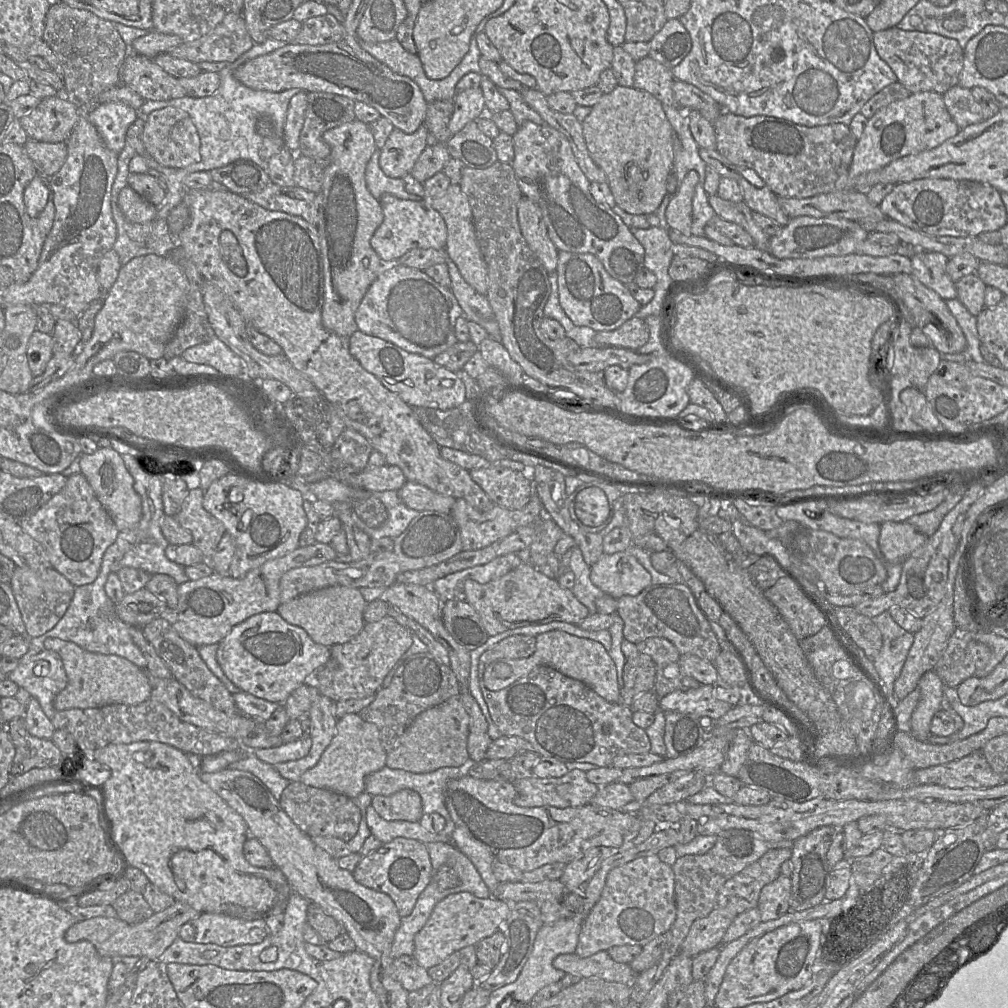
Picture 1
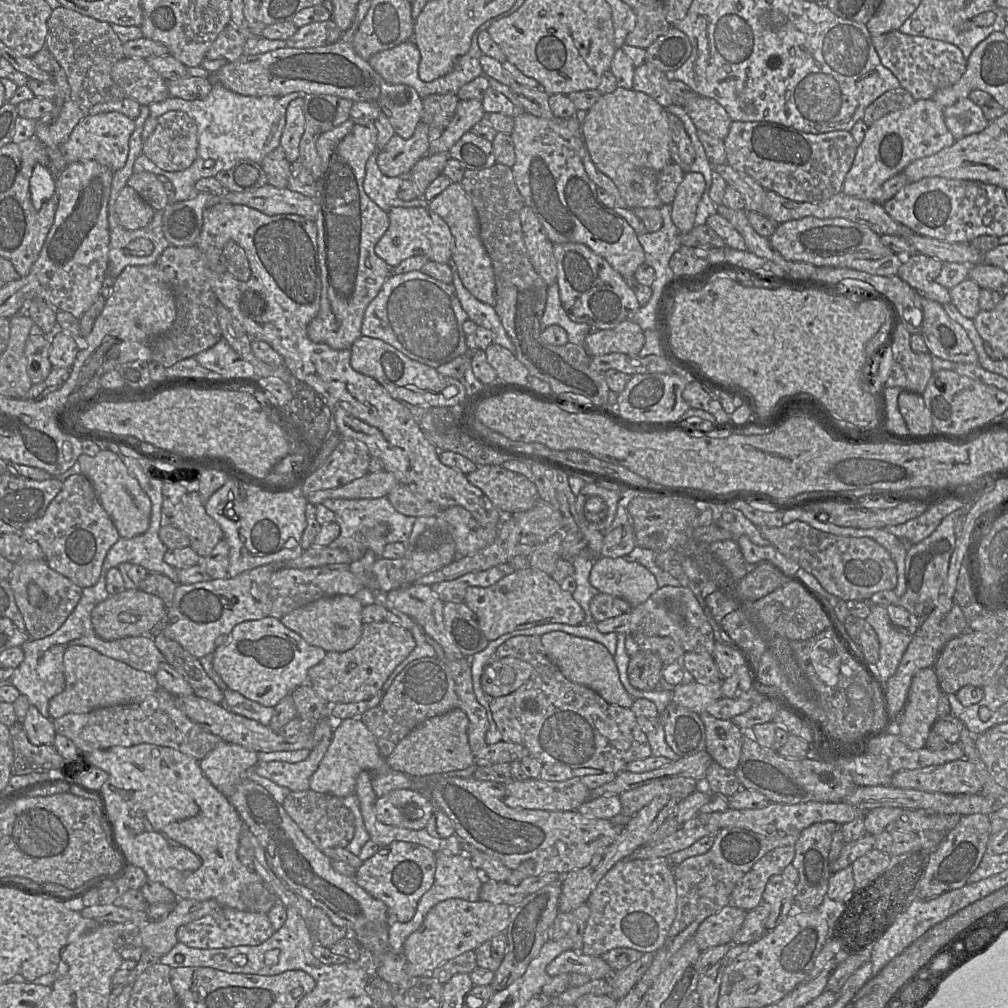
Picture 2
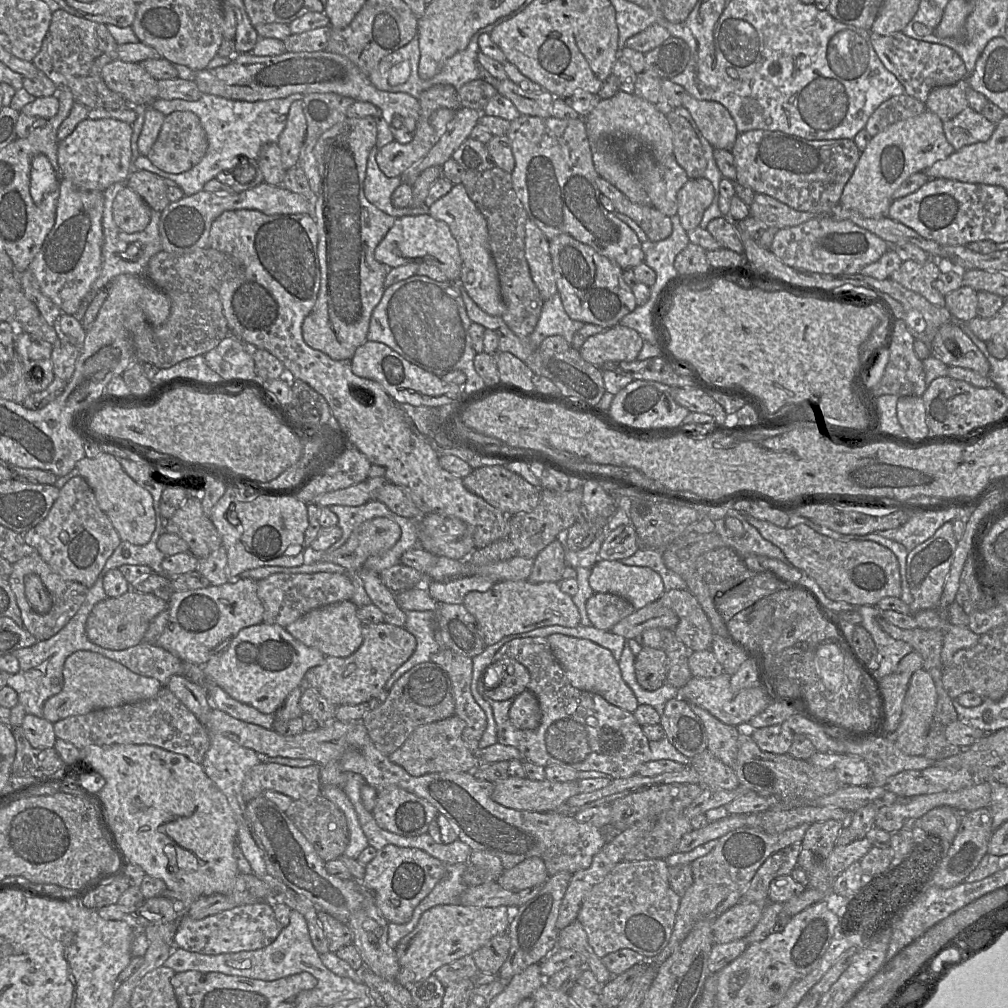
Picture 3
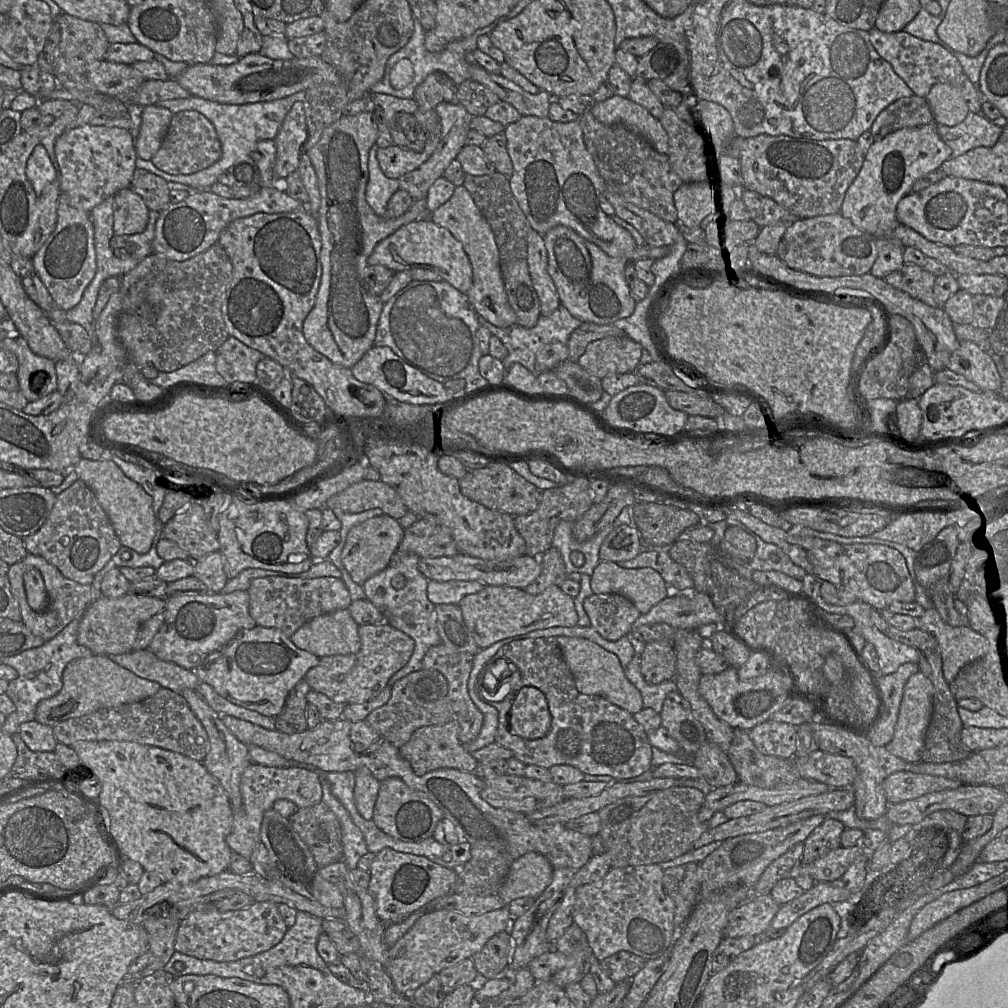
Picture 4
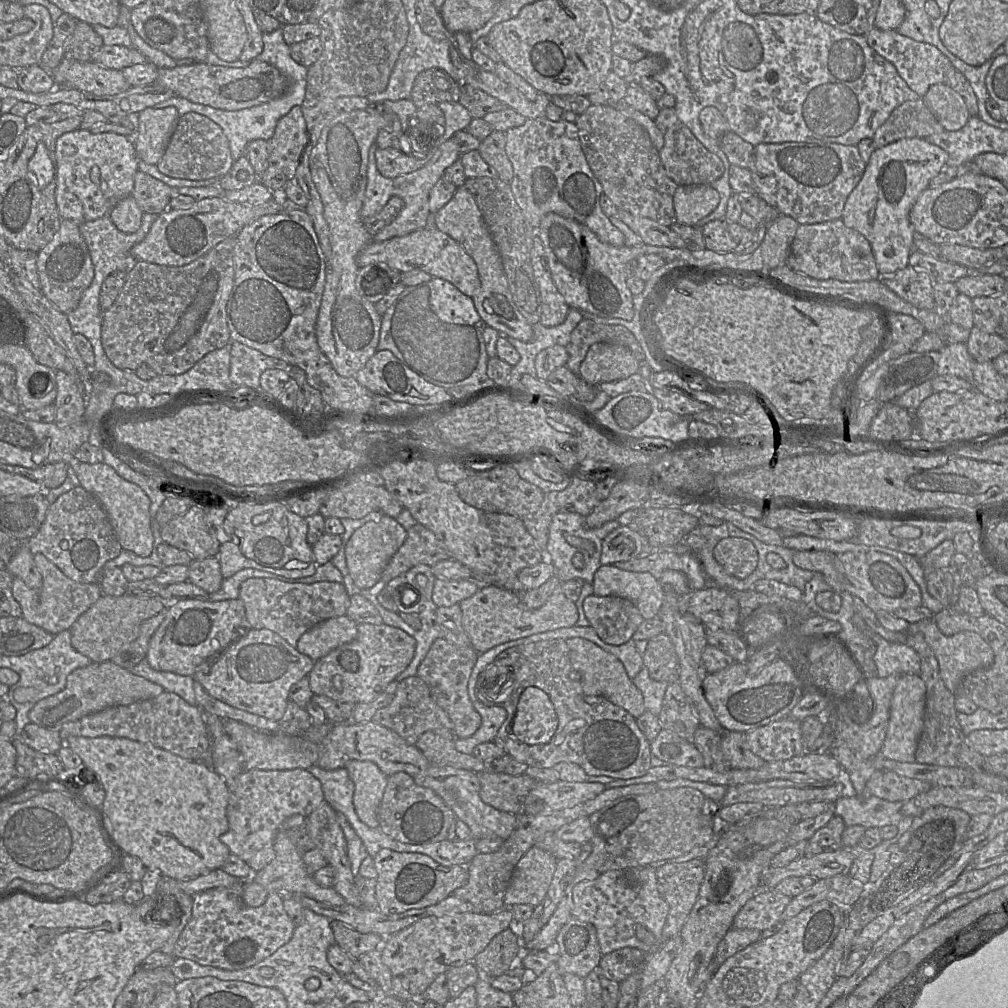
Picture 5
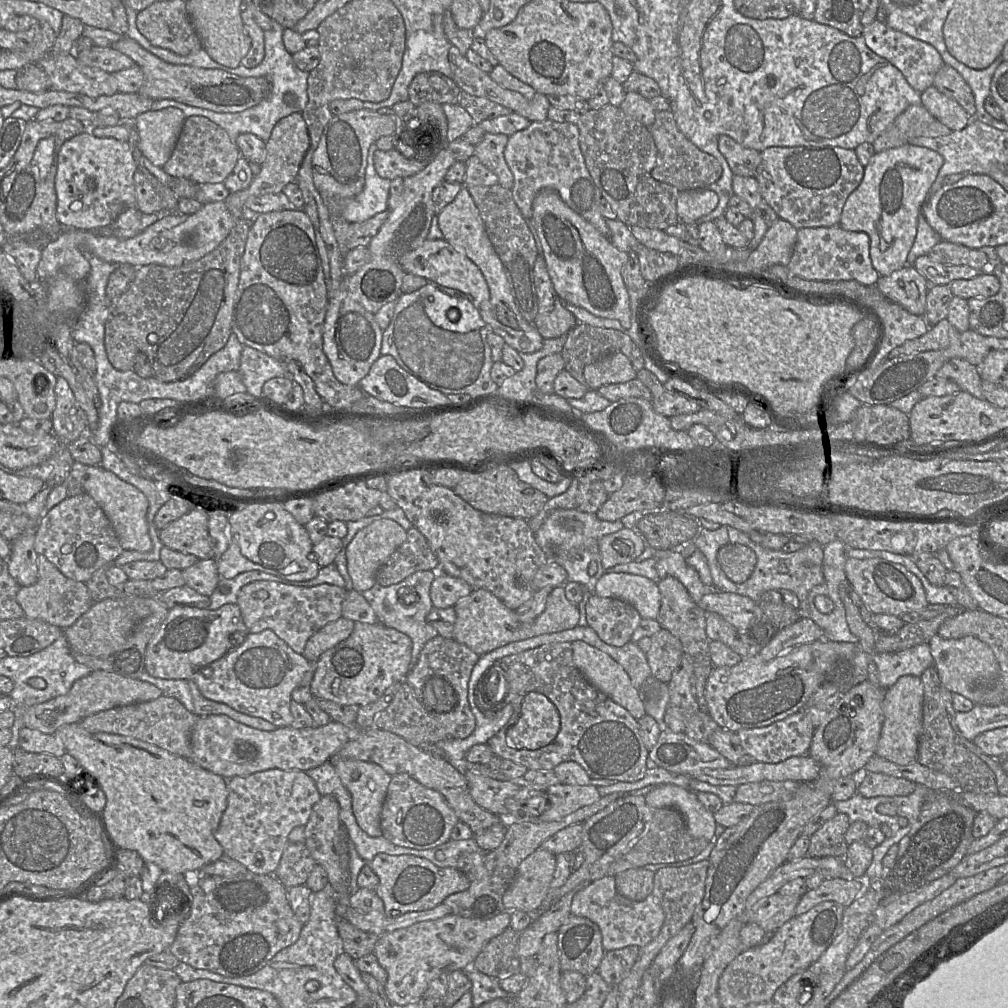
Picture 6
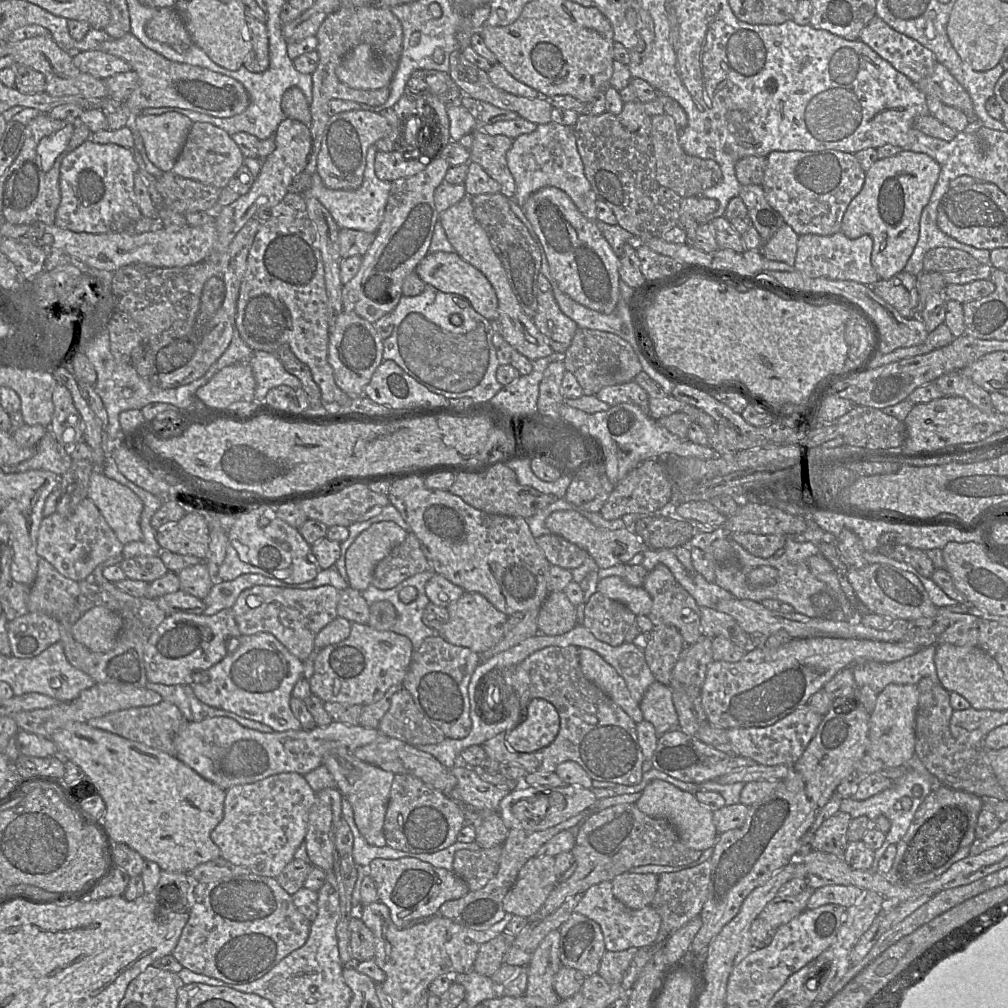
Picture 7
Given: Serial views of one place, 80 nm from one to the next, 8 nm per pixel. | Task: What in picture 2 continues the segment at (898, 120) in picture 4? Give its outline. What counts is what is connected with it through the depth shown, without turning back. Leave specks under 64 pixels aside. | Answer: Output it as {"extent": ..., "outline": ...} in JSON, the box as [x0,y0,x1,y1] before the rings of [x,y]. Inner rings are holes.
{"extent":[863,87,915,126],"outline":[[[903,87],[889,90],[879,96],[866,108],[863,121],[867,126],[870,126],[883,116],[894,111],[905,109],[915,101],[910,92]]]}

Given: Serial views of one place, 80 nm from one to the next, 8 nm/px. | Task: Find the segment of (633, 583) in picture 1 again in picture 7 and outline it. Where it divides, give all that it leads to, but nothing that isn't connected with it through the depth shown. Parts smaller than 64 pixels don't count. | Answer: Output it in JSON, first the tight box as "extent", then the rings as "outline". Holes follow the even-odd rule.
{"extent":[597,576,652,615],"outline":[[[609,576],[599,580],[597,592],[628,607],[635,615],[648,615],[652,598],[643,587],[627,584],[619,576]]]}

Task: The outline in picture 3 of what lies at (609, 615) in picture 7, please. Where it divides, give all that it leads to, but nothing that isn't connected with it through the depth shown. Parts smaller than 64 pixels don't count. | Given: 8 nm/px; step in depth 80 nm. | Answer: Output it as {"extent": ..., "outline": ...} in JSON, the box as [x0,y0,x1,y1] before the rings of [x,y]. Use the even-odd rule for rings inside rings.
{"extent":[586,593,635,631],"outline":[[[595,593],[586,602],[586,611],[592,625],[604,631],[611,631],[613,626],[635,611],[635,607],[626,599],[611,593]]]}

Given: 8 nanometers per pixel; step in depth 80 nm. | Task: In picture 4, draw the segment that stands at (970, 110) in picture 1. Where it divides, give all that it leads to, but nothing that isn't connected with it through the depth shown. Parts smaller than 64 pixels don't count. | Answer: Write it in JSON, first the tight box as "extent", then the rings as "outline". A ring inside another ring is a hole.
{"extent":[937,111,1002,157],"outline":[[[969,111],[961,123],[951,127],[938,125],[937,131],[952,149],[952,157],[957,157],[976,147],[994,146],[1001,136],[1002,126],[987,119],[982,113]]]}

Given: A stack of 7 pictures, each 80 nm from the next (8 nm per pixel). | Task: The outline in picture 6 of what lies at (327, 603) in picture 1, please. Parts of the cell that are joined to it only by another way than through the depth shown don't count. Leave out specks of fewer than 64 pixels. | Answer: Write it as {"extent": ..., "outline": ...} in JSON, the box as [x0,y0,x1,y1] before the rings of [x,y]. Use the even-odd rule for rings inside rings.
{"extent":[303,617,355,663],"outline":[[[344,617],[328,623],[307,640],[303,655],[311,663],[316,663],[322,653],[346,640],[354,626],[355,622]]]}

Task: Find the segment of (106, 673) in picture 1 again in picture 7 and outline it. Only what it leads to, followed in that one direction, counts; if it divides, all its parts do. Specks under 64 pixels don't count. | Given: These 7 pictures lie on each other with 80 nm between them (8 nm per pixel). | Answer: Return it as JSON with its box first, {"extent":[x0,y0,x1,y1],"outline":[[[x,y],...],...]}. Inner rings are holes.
{"extent":[10,683,162,737],"outline":[[[95,683],[92,687],[81,691],[79,696],[70,702],[60,702],[45,709],[19,711],[10,714],[19,730],[24,730],[43,737],[51,737],[68,722],[86,723],[92,718],[102,717],[118,710],[152,706],[160,703],[162,696],[156,691],[144,687],[128,686],[115,683]]]}

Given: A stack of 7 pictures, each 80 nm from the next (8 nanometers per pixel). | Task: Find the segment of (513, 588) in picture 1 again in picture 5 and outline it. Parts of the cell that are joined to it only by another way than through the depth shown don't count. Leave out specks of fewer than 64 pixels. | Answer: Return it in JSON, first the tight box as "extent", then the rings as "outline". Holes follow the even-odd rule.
{"extent":[459,585,579,653],"outline":[[[480,585],[480,589],[470,598],[459,603],[462,611],[462,625],[472,648],[484,653],[491,648],[519,638],[558,628],[577,625],[579,613],[575,602],[566,597],[558,586],[546,603],[537,609],[527,608],[521,600],[521,593],[507,590],[497,585]]]}

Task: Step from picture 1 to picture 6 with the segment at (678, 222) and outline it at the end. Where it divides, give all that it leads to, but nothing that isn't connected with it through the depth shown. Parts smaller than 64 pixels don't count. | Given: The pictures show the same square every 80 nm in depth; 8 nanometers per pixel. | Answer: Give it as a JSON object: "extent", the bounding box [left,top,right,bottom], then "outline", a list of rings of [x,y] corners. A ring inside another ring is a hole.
{"extent":[676,188,718,225],"outline":[[[709,188],[681,191],[676,202],[679,221],[699,225],[718,203],[718,195]]]}

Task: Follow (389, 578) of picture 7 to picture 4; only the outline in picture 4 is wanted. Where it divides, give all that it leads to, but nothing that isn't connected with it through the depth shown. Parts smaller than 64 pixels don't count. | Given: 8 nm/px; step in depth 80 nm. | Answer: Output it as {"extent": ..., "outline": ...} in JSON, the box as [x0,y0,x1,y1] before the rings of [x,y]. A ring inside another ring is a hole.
{"extent":[397,518,458,558],"outline":[[[419,518],[405,529],[397,553],[414,553],[420,558],[437,558],[457,555],[458,549],[449,532],[434,521]]]}

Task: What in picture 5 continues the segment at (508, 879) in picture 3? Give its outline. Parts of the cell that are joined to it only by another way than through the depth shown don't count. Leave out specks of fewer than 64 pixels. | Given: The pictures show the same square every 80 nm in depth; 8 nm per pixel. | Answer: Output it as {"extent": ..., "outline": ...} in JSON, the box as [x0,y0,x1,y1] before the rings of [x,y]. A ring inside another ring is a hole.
{"extent":[504,846,557,907],"outline":[[[533,846],[516,864],[504,894],[505,907],[515,904],[539,905],[551,884],[557,860],[549,852]]]}

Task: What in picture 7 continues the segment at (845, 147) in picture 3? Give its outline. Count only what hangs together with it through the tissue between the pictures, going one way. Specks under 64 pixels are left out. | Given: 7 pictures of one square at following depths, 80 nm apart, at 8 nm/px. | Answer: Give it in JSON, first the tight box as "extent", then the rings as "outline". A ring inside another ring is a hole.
{"extent":[762,150,866,236],"outline":[[[838,150],[772,151],[766,156],[762,189],[769,205],[775,209],[798,235],[829,236],[841,231],[842,219],[851,200],[861,191],[866,172],[855,154]]]}

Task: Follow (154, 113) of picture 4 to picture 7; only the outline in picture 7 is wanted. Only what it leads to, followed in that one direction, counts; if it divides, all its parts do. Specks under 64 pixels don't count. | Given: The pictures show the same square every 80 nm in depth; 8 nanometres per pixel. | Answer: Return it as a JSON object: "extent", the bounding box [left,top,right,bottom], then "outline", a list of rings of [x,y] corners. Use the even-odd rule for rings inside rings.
{"extent":[135,112,193,172],"outline":[[[167,112],[135,117],[148,159],[163,172],[171,171],[179,157],[193,122],[183,114]]]}

